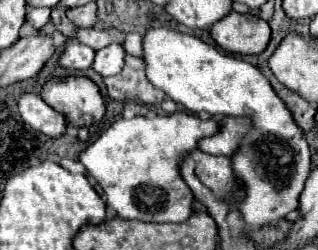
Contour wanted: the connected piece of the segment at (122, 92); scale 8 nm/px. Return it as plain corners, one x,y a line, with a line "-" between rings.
126,53
124,69
118,75
104,77
104,85
108,89
108,95
116,101
138,101
144,105
160,105
164,99
164,93
156,89
152,83
148,83
142,59
130,53

